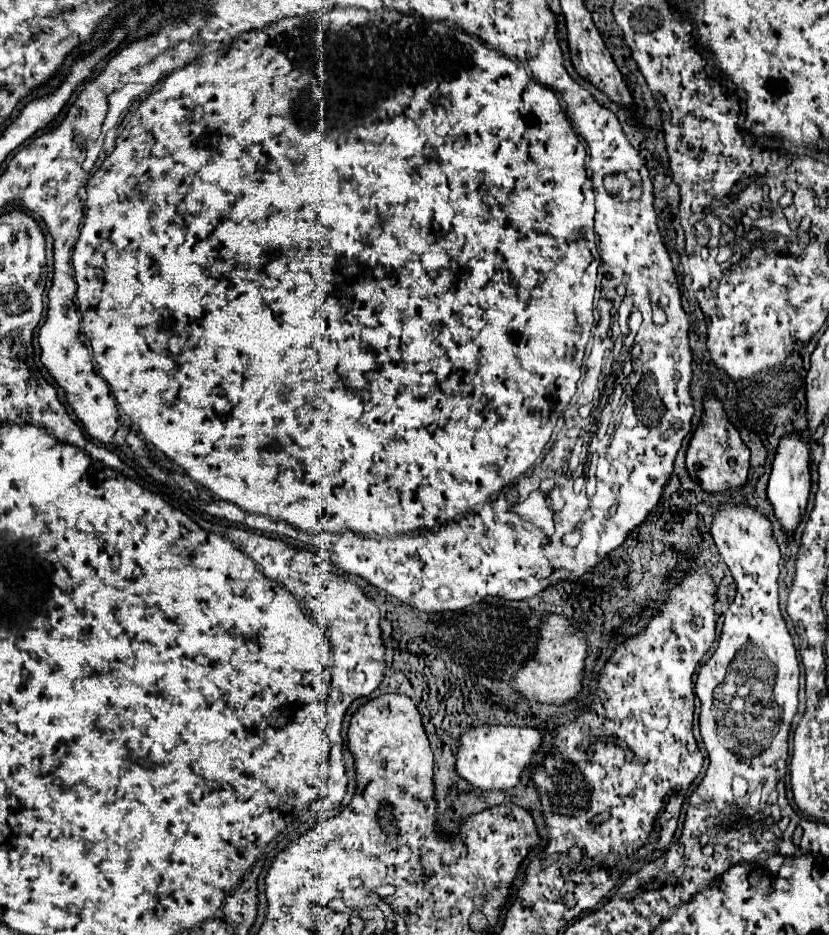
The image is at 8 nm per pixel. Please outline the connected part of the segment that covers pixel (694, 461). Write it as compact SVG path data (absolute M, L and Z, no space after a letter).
M708 398L704 402L704 414L702 420L690 440L688 452L686 452L686 468L694 482L702 486L708 494L720 494L728 490L738 490L746 484L748 478L748 458L750 452L746 444L742 442L738 430L728 422L722 404L714 398Z

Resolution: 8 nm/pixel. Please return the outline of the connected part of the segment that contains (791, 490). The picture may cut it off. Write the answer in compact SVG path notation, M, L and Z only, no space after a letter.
M788 434L780 440L766 494L784 534L792 536L802 520L808 494L810 494L810 448L808 448L808 440L804 434Z

